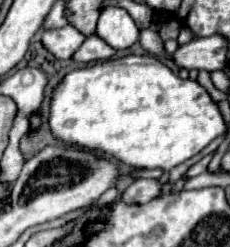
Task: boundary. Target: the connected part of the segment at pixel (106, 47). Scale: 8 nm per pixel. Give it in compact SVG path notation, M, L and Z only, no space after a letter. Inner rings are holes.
M92 34L78 48L78 52L74 54L74 60L78 60L78 62L98 62L98 60L110 60L114 54L116 54L116 50L110 44L106 44L102 38Z

